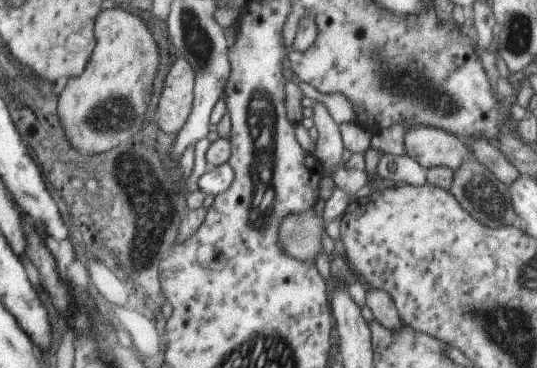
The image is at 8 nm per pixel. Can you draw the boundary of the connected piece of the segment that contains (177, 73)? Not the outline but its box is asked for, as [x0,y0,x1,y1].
[157,56,194,133]

